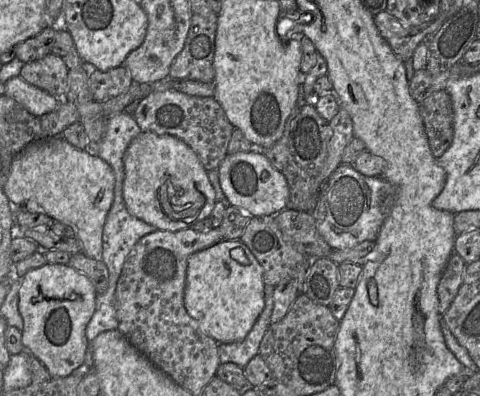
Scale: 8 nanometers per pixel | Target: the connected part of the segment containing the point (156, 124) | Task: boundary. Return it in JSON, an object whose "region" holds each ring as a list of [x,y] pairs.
{"region":[[[176,88],[152,91],[137,103],[132,115],[141,131],[172,135],[184,141],[198,155],[206,171],[218,170],[227,156],[228,144],[235,129],[214,96],[191,96]]]}

